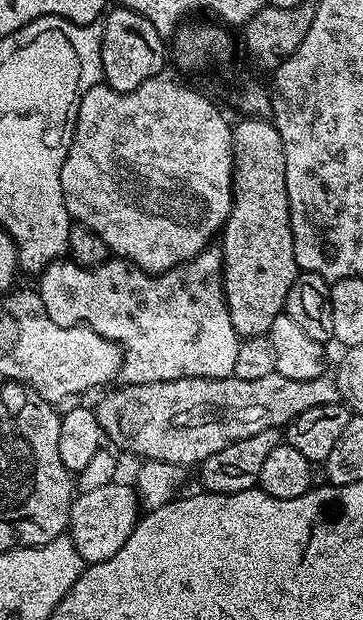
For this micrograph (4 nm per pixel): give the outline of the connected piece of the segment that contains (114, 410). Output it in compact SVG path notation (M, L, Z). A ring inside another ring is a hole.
M278 372L267 374L267 378L239 378L231 375L227 378L179 378L171 382L147 382L146 384L125 384L121 388L114 387L98 404L95 411L99 418L99 426L103 429L110 445L116 446L122 453L138 452L145 460L158 460L168 464L182 466L200 466L211 454L219 454L223 446L231 446L231 442L239 442L243 438L251 438L251 434L259 434L259 430L268 428L284 429L286 424L303 410L311 410L314 406L331 406L342 399L337 389L336 379L326 374L319 378L296 380L283 378Z

